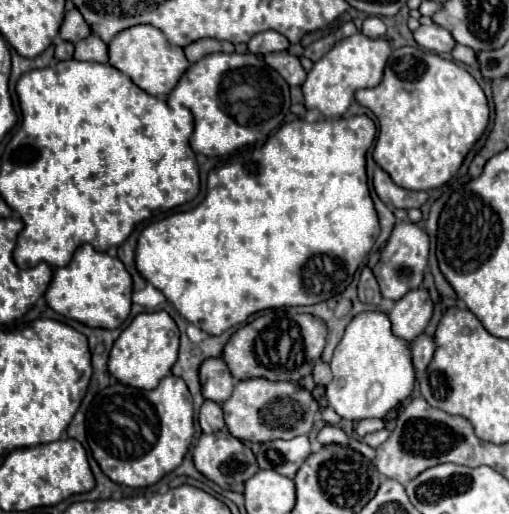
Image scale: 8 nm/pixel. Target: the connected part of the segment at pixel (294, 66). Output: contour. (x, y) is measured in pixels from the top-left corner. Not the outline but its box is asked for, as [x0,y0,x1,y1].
[264,52,306,86]

